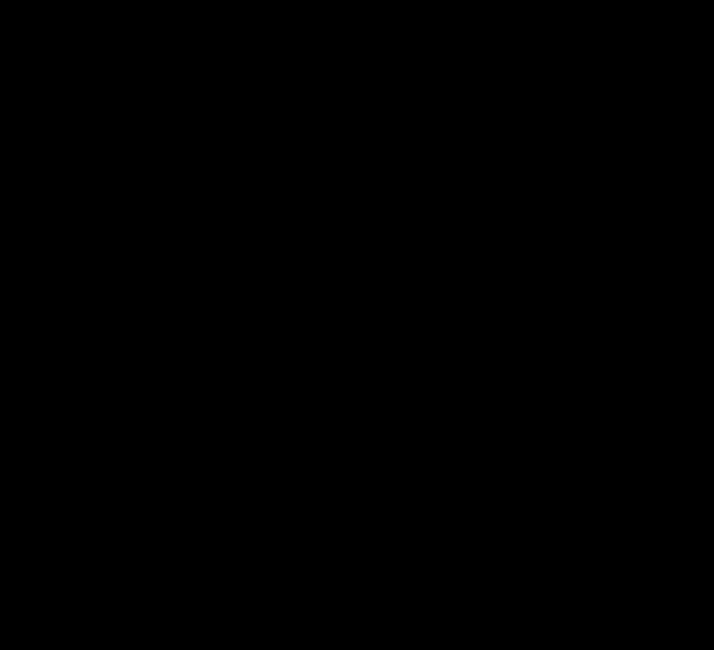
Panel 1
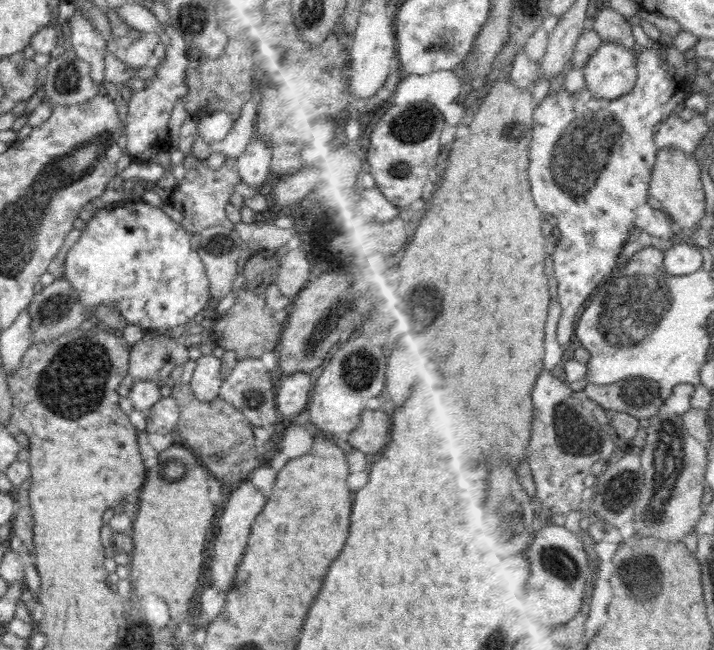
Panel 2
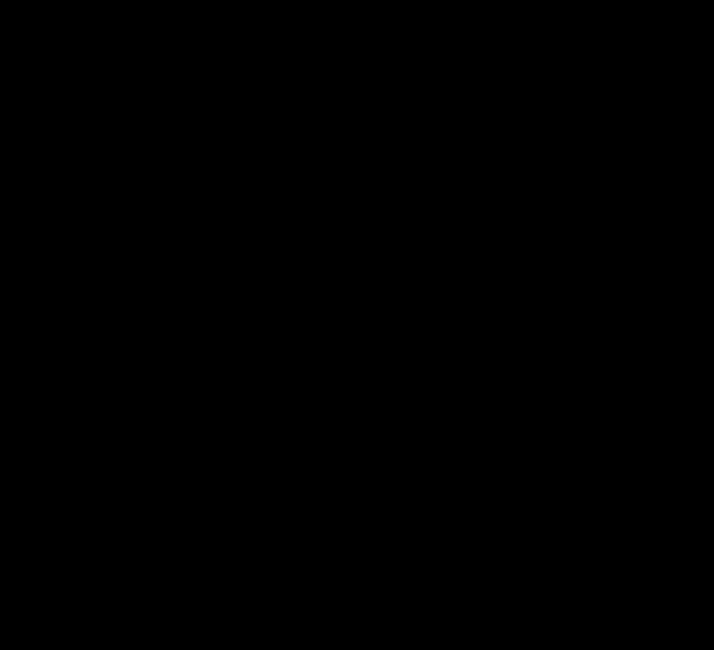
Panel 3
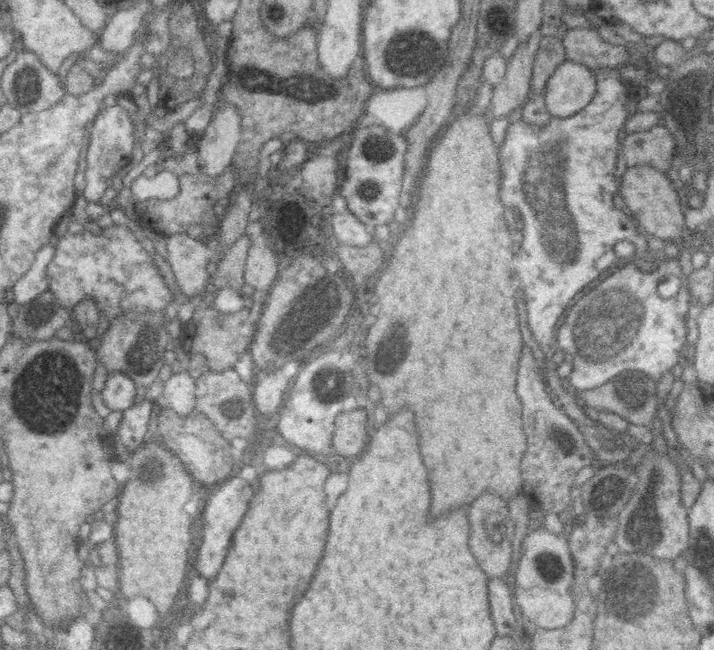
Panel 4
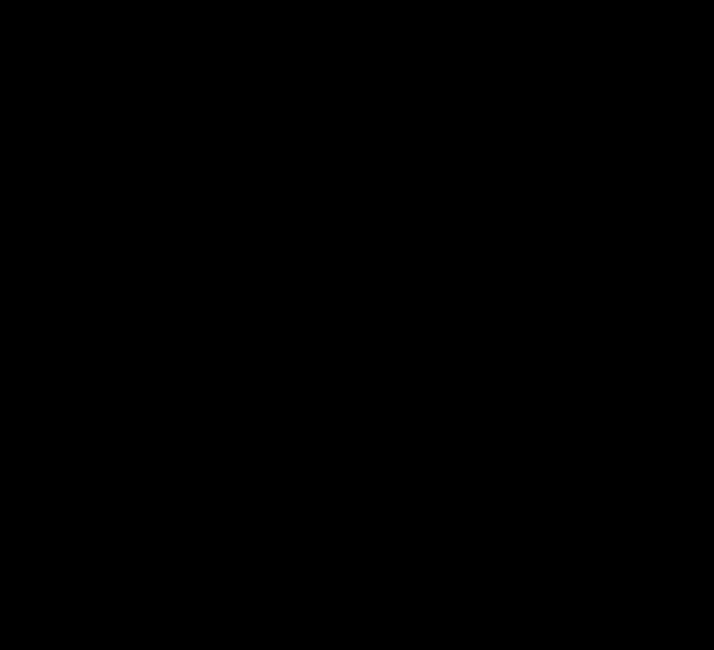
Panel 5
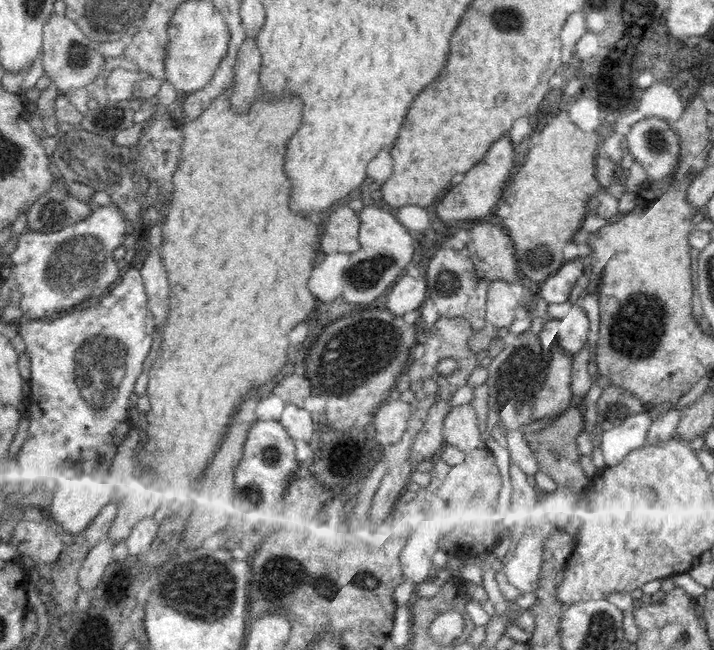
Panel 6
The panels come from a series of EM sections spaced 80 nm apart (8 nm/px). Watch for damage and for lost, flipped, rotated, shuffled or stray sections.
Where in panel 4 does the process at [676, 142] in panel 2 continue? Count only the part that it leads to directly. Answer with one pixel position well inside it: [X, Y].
[657, 147]

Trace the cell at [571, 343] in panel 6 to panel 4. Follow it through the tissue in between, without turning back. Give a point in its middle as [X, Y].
[119, 393]

